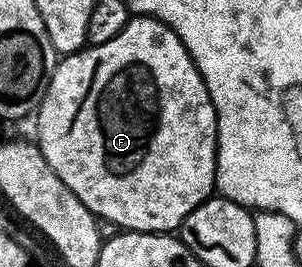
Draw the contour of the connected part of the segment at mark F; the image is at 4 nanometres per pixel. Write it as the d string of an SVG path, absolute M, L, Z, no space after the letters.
M143 16L129 17L126 28L114 36L114 40L106 40L106 44L81 48L74 54L65 54L57 61L56 71L50 80L44 99L35 111L35 141L44 153L44 159L54 168L54 172L82 200L82 204L97 219L112 222L121 231L138 230L142 234L167 234L179 231L182 220L198 208L208 198L213 197L216 190L216 109L210 100L210 92L194 64L194 60L181 44L179 36L166 24L156 18Z

